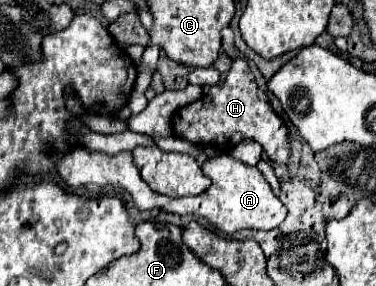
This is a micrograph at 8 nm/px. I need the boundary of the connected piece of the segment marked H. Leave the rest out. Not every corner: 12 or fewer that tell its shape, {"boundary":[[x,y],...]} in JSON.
{"boundary":[[243,59],[173,115],[173,133],[231,149],[291,157],[289,129]]}

